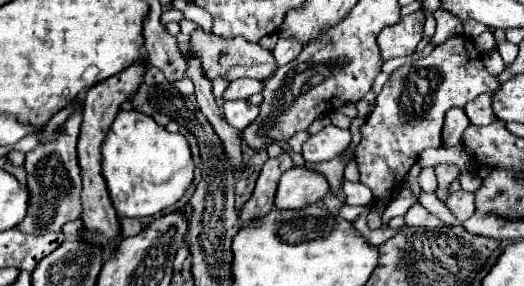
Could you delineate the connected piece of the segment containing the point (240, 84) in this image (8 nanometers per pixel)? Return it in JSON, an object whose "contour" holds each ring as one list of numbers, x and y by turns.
{"contour":[[242,78,242,80,230,82,222,98,224,100,240,100,240,98,248,98,248,96,252,96,256,92,262,92,262,82,250,80,250,78]]}

